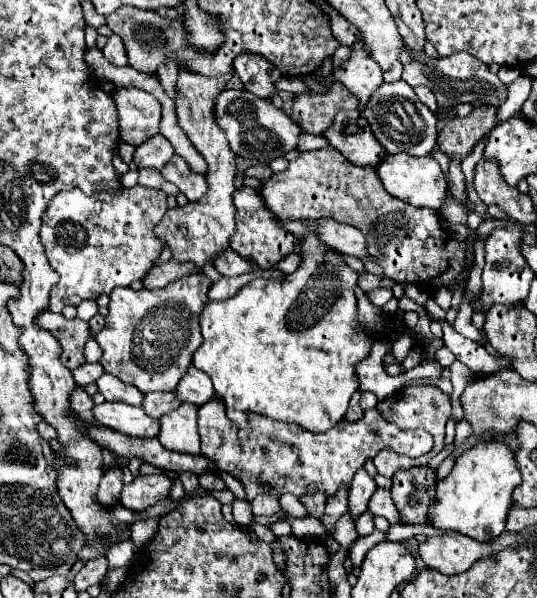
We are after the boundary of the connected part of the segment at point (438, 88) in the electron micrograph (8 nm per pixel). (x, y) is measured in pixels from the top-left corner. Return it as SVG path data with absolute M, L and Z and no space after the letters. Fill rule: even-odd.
M405 46L403 54L401 54L401 62L405 62L405 74L403 80L409 86L429 86L433 90L433 94L437 96L437 104L461 104L461 102L483 102L483 104L491 104L495 108L499 108L505 100L507 100L507 84L503 84L499 80L497 74L493 74L489 70L487 64L483 64L481 60L469 56L469 54L453 54L447 58L429 58L425 56L417 56L417 60L413 60L409 56L409 48Z

